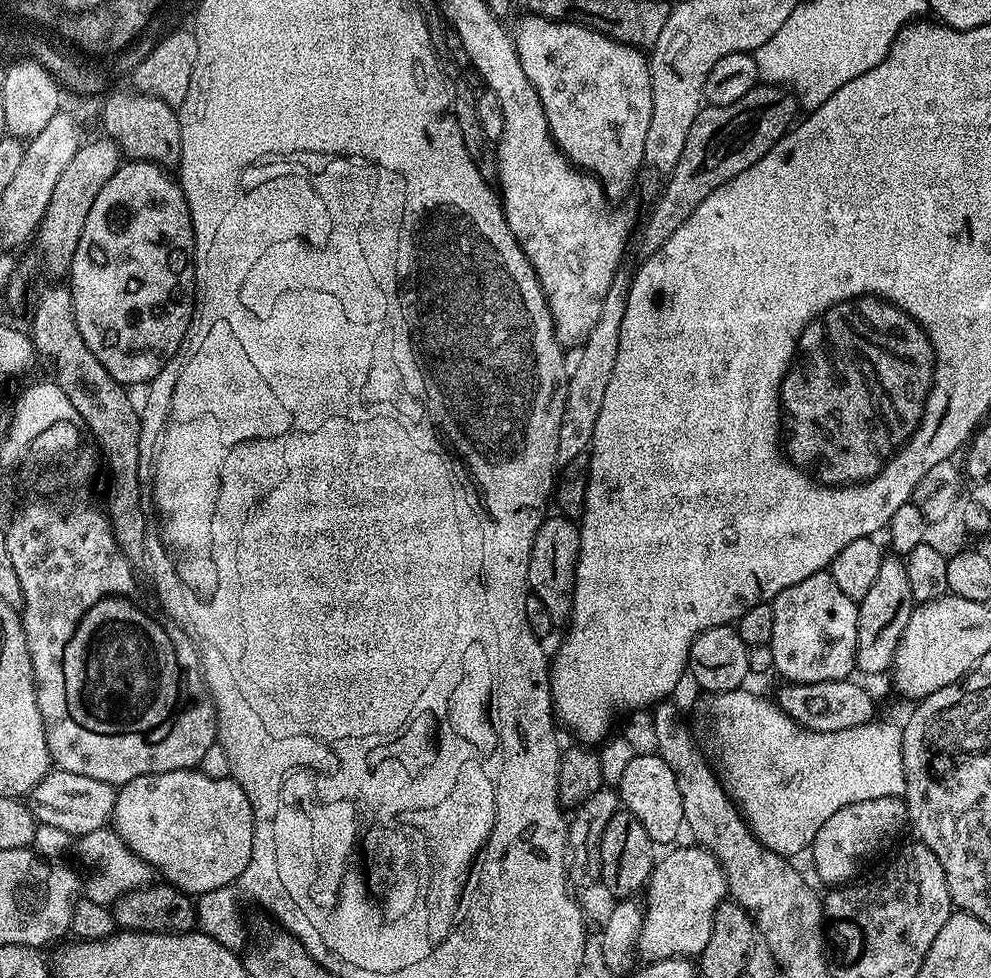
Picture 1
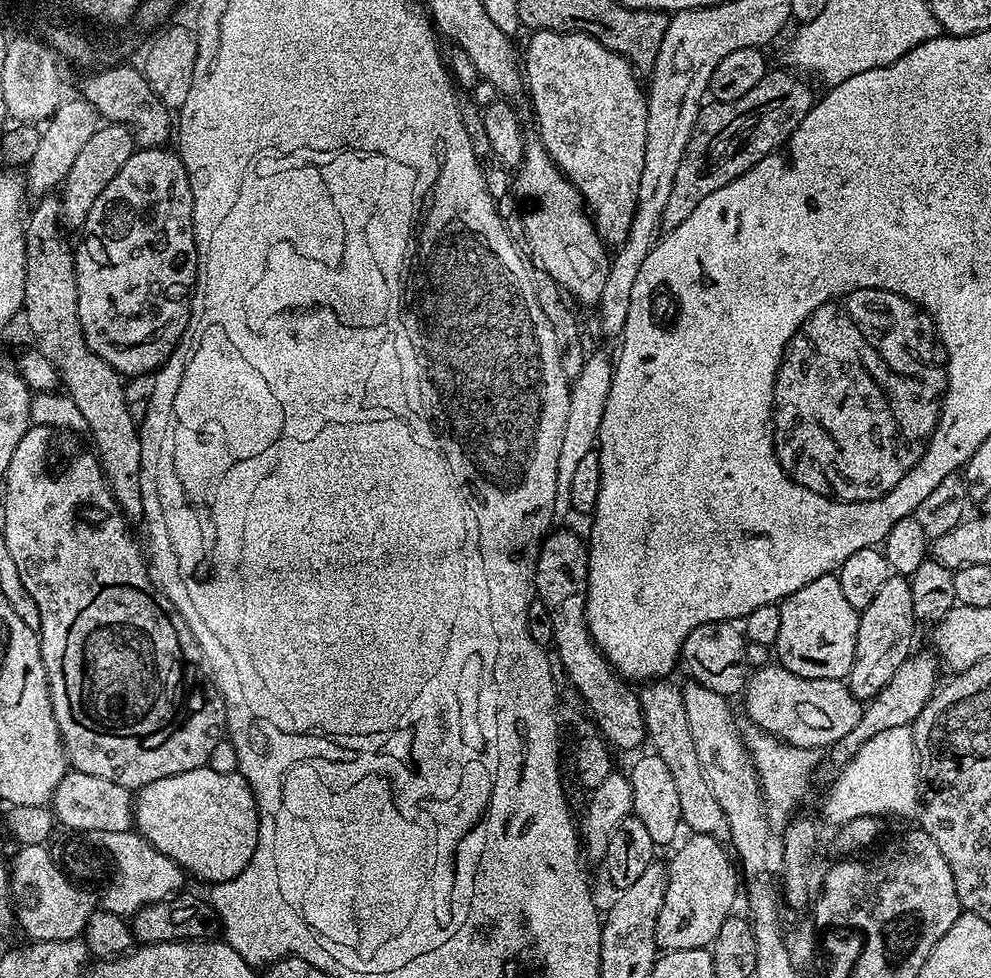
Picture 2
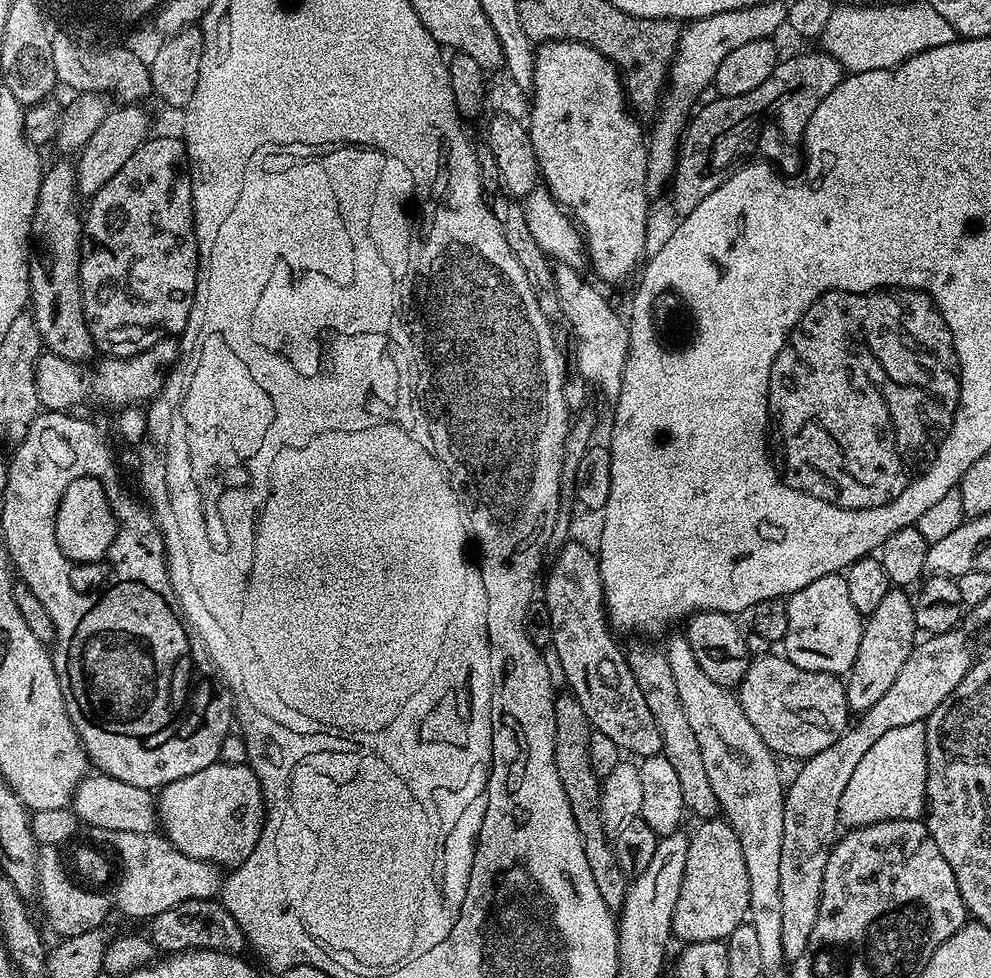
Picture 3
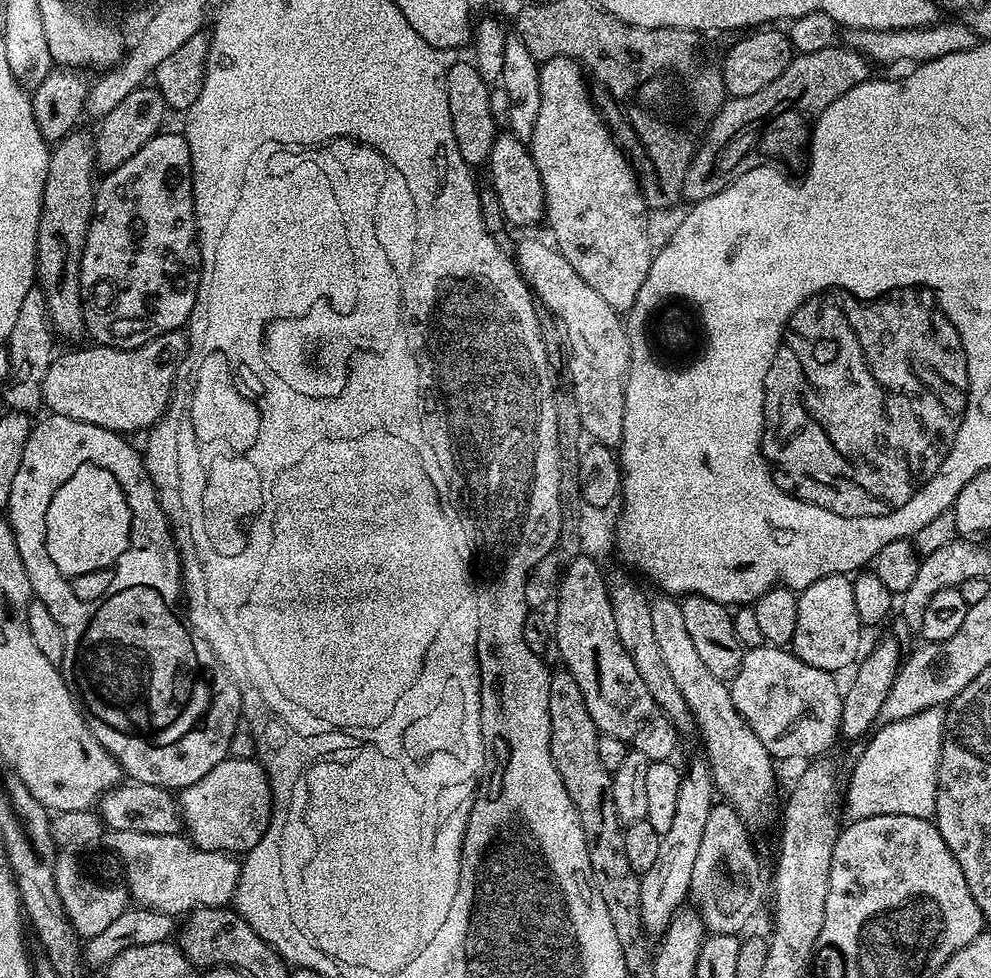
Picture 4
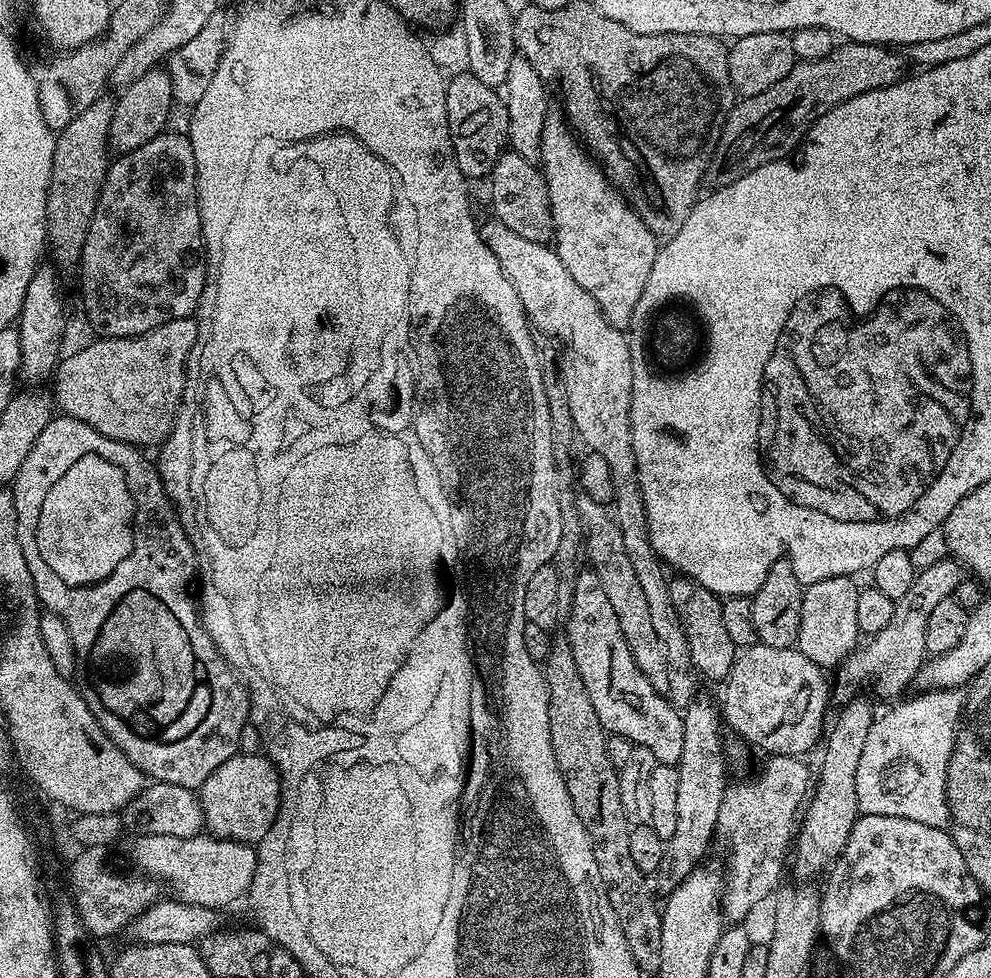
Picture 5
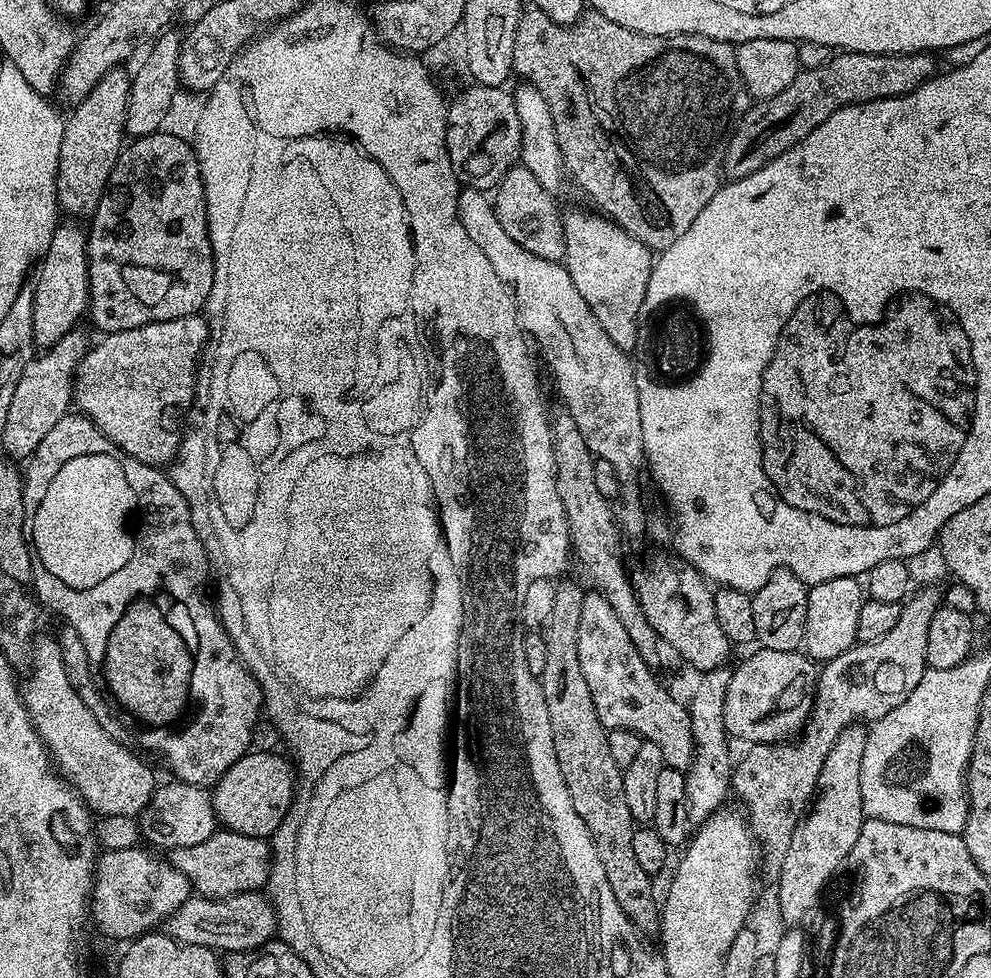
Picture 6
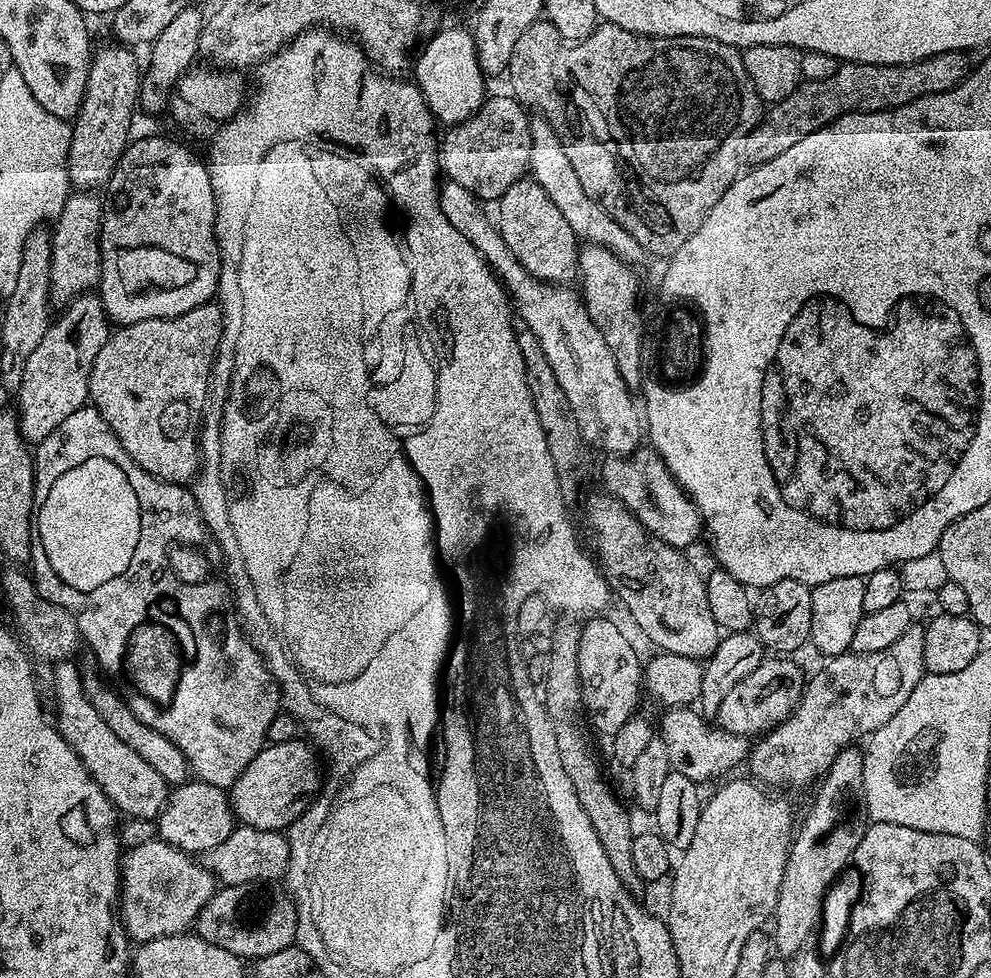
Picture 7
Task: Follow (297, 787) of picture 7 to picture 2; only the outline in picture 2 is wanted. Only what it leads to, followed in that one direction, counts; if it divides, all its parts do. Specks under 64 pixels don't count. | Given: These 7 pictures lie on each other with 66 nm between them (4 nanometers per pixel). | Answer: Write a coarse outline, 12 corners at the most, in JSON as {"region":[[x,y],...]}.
{"region":[[205,766],[134,796],[134,828],[208,886],[258,846],[239,771]]}

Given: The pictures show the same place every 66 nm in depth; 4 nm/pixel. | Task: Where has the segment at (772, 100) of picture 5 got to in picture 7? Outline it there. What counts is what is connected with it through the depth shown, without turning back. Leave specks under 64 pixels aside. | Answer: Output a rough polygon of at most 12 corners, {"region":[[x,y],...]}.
{"region":[[968,52],[913,64],[841,63],[767,109],[747,159],[773,160],[851,112],[961,84]]}

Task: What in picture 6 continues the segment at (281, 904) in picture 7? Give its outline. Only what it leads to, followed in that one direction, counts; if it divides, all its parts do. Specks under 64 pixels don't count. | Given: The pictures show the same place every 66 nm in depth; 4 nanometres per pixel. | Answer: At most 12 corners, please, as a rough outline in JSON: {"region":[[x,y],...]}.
{"region":[[260,892],[199,894],[168,916],[173,940],[220,954],[261,948],[278,932]]}

